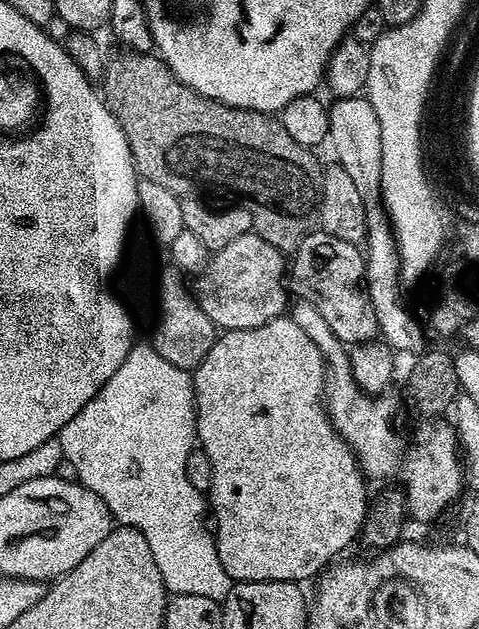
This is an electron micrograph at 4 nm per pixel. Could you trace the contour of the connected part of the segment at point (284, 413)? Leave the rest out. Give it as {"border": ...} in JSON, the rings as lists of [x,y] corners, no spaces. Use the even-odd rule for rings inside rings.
{"border":[[[280,317],[253,329],[240,331],[223,331],[216,338],[209,353],[203,358],[193,372],[195,385],[195,433],[198,446],[213,461],[213,481],[209,492],[209,507],[215,511],[213,534],[217,553],[221,557],[221,565],[225,565],[225,573],[229,573],[232,581],[256,583],[257,581],[285,581],[299,583],[303,579],[314,580],[332,561],[344,554],[343,550],[354,539],[360,538],[363,522],[367,520],[369,494],[363,484],[364,472],[351,446],[343,440],[335,430],[328,408],[325,406],[325,380],[329,372],[321,349],[309,337],[301,325],[297,325],[290,317]]]}

